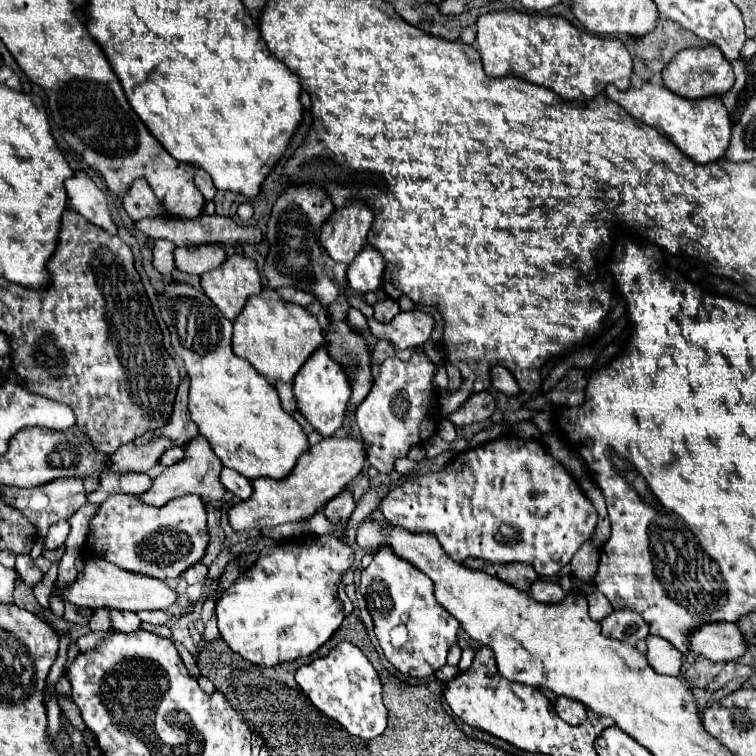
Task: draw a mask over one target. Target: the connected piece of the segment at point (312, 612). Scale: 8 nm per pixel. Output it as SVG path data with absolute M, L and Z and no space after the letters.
M303 535L299 539L283 543L285 545L271 545L261 549L257 563L249 571L241 573L233 581L233 585L219 595L215 603L221 639L243 659L263 667L273 667L285 661L307 657L315 653L337 631L343 621L343 605L337 597L337 587L343 573L347 573L355 561L353 547L333 535Z

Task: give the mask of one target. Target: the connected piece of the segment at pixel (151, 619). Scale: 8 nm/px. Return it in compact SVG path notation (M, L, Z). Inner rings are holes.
M139 611L138 617L142 622L151 623L153 625L162 625L171 618L169 613L158 611Z

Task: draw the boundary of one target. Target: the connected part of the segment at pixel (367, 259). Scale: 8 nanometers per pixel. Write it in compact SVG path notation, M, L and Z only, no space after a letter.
M365 243L365 251L361 251L347 269L347 281L353 289L361 293L375 291L381 285L383 269L385 269L385 263L379 251L375 251L375 247Z

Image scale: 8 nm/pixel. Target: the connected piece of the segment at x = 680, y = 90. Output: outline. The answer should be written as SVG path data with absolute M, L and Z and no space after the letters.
M715 45L683 49L663 69L663 85L669 91L673 91L675 95L685 97L685 99L701 99L701 97L709 97L709 95L723 95L733 87L733 83L735 83L733 67L725 59L725 55L719 51L719 47L715 47Z

